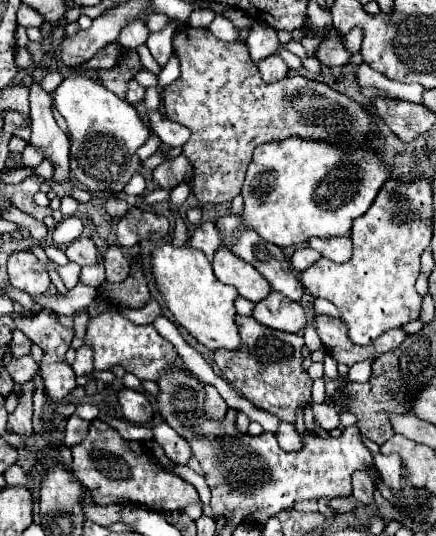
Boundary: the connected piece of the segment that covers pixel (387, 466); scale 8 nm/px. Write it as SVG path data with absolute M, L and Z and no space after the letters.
M372 454L372 456L374 456L374 466L380 472L378 488L386 500L392 500L392 492L400 490L400 474L402 474L400 456L398 454L390 454L390 456Z

